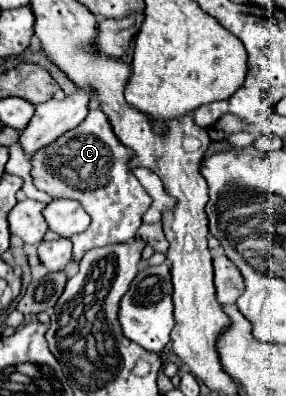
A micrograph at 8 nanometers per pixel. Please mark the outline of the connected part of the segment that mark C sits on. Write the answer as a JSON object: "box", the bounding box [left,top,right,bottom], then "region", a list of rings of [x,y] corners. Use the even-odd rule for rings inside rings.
{"box":[33,110,151,262],"region":[[[89,110],[87,118],[77,128],[65,132],[49,144],[49,148],[41,148],[41,152],[33,156],[33,184],[53,198],[73,198],[81,202],[85,212],[91,216],[89,228],[71,236],[75,262],[81,262],[87,250],[125,244],[135,238],[135,232],[141,226],[141,216],[151,206],[151,196],[129,172],[129,158],[131,152],[119,144],[101,110]]]}

